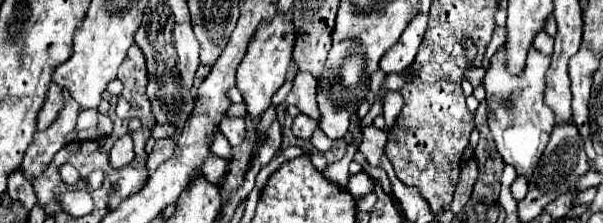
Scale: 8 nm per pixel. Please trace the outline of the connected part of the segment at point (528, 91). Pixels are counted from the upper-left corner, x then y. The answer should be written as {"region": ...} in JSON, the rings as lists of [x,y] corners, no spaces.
{"region":[[[501,46],[493,54],[491,66],[485,74],[485,90],[489,102],[489,128],[497,144],[497,152],[503,158],[503,162],[511,164],[517,170],[517,176],[523,178],[531,178],[549,142],[551,130],[555,126],[555,116],[551,114],[551,108],[543,102],[545,72],[549,62],[551,62],[549,56],[543,56],[531,48],[531,54],[527,56],[525,72],[519,78],[513,78],[513,74],[507,74],[503,66],[503,46]]]}

